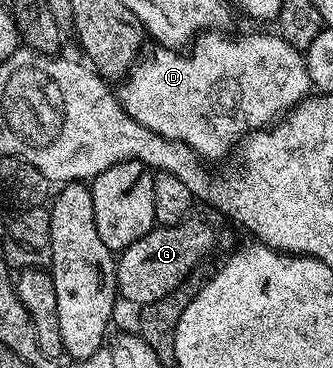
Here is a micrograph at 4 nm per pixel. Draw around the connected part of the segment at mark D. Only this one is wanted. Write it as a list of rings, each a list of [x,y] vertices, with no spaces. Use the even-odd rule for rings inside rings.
[[[207,31],[194,38],[188,51],[155,48],[155,53],[147,52],[117,86],[118,102],[129,117],[148,127],[148,131],[170,141],[184,143],[207,162],[218,161],[228,156],[230,148],[233,145],[235,148],[246,134],[275,124],[294,106],[311,96],[312,86],[303,50],[292,47],[280,35],[271,33],[225,37],[225,32]]]

